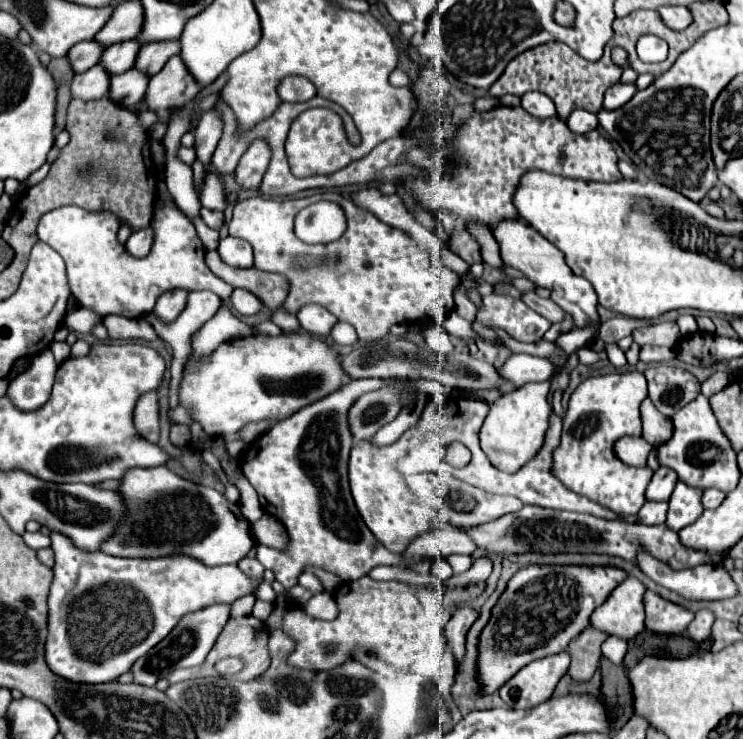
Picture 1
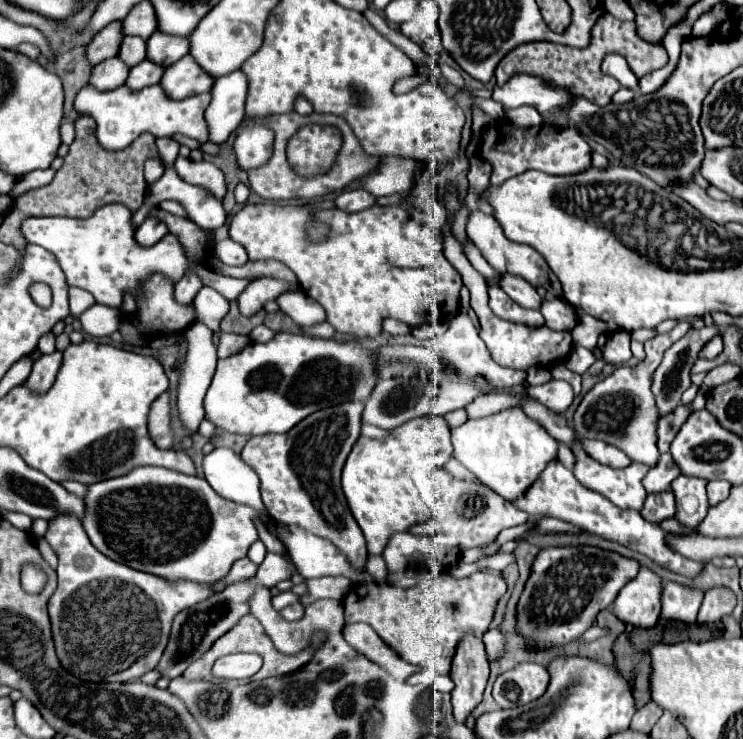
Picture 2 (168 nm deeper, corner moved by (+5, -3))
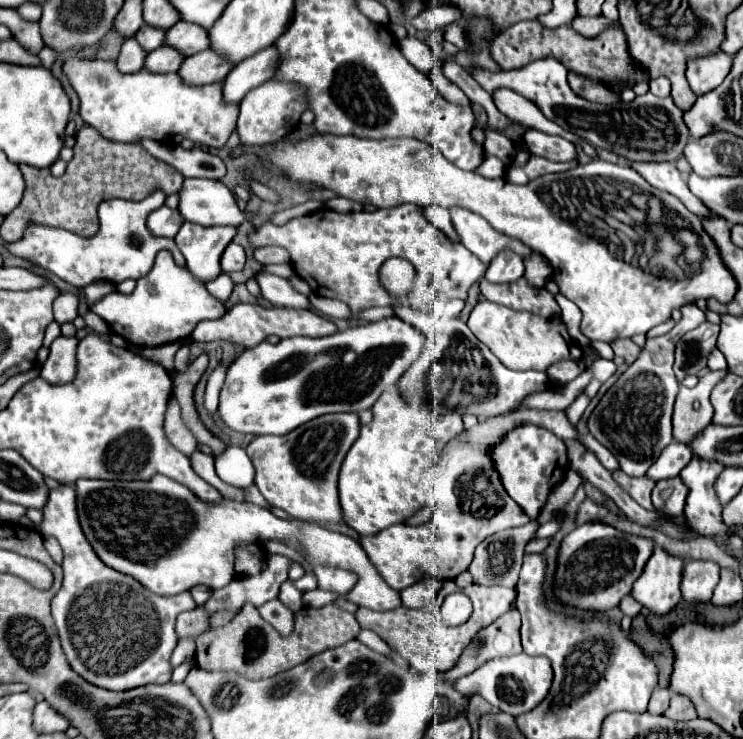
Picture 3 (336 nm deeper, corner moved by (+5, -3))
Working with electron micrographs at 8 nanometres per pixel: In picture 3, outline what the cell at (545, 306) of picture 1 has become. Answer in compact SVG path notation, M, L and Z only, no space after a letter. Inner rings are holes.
M498 254L486 270L486 280L492 284L512 284L524 276L524 260L518 254Z

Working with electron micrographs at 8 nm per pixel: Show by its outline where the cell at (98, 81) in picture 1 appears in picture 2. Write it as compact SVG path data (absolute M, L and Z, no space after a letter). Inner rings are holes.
M114 56L114 58L108 58L108 60L100 62L98 66L94 66L90 84L96 86L98 90L114 90L116 86L126 82L128 72L130 72L130 68L118 56Z

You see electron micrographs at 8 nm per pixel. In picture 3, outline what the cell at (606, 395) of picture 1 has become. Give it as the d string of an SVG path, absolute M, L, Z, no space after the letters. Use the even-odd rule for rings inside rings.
M696 304L682 306L680 312L682 320L668 334L646 340L638 360L630 364L624 376L620 376L618 382L602 396L588 418L590 434L598 442L606 444L606 448L618 458L620 468L630 476L644 476L660 456L662 448L672 440L672 406L678 390L678 382L672 378L674 346L688 330L694 330L706 320L704 312Z

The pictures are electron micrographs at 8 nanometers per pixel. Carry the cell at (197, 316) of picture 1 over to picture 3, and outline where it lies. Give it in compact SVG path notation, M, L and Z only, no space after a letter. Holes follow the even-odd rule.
M220 274L216 280L206 284L206 290L210 292L210 296L214 296L218 302L226 302L232 294L232 288L234 288L234 282L226 274Z

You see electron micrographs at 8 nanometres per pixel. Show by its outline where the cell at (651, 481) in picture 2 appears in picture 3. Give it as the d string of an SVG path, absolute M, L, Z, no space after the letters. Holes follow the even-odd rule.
M668 444L660 458L650 466L650 470L646 472L648 478L652 478L654 482L664 480L664 478L676 478L680 474L680 470L692 460L692 452L688 450L688 446L684 444Z

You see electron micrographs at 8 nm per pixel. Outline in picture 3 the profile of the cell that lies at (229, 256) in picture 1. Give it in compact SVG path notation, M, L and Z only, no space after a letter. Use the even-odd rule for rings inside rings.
M230 242L222 254L222 270L232 272L232 270L242 270L246 262L246 253L239 244Z

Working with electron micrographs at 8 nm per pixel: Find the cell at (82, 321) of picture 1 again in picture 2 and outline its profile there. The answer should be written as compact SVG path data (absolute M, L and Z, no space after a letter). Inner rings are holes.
M94 304L80 316L80 322L84 332L96 338L102 338L118 330L118 316L120 316L120 310L104 304Z

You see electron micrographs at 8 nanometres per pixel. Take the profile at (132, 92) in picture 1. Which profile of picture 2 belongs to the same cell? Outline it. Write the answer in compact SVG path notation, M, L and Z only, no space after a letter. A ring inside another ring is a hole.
M144 60L140 64L136 64L132 70L130 70L130 76L126 80L128 88L132 90L140 90L144 86L152 86L152 84L158 84L160 78L164 74L164 66L160 64L154 64L152 60Z

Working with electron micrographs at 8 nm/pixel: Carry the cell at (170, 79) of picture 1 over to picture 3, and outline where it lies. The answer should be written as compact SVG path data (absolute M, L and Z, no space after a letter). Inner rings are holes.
M202 50L194 56L188 56L182 62L178 76L188 86L206 86L206 84L222 82L230 72L230 68L232 64L224 62L224 58L220 58L216 52Z

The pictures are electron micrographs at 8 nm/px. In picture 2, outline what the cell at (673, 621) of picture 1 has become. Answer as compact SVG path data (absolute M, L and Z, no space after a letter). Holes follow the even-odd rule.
M666 582L662 592L662 618L696 622L704 592L698 588Z

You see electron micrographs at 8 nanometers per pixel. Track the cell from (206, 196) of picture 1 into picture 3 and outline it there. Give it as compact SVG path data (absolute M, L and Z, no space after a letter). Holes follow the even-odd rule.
M144 140L140 142L152 156L162 158L164 162L172 164L184 178L212 178L220 180L226 174L224 162L200 148L184 150L182 146L166 146L162 142Z

